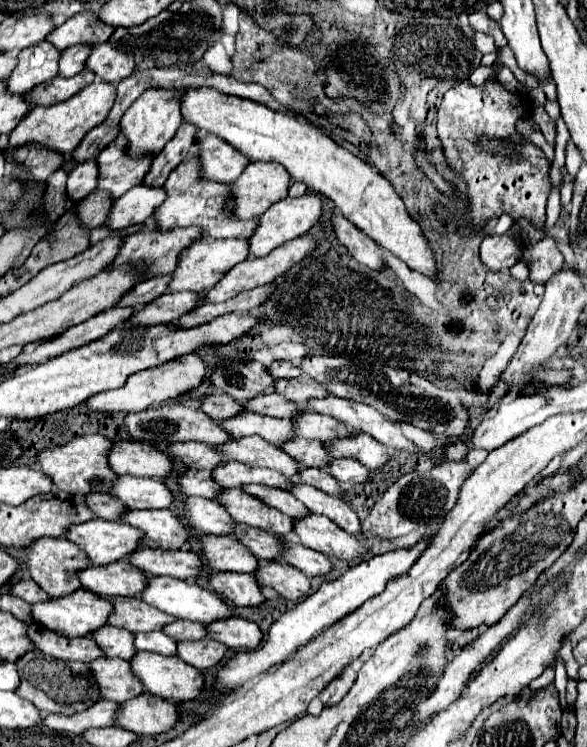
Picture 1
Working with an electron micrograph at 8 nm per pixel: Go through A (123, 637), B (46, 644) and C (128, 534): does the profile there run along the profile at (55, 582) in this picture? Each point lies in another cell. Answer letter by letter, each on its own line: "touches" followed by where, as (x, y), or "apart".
A: apart
B: apart
C: touches (80, 548)

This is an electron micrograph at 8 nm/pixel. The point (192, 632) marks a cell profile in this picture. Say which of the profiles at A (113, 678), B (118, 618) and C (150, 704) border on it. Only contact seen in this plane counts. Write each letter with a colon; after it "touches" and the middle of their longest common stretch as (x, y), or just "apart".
A: apart
B: touches (169, 623)
C: apart

